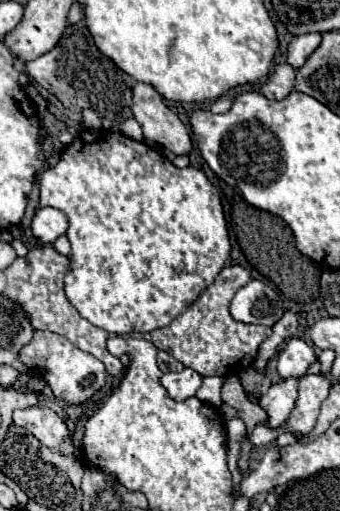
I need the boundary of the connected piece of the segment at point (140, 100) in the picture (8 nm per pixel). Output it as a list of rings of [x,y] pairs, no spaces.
[[[135,83],[133,87],[133,115],[143,129],[145,139],[161,143],[175,155],[191,151],[191,137],[181,119],[169,111],[161,101],[161,95],[147,83]]]

